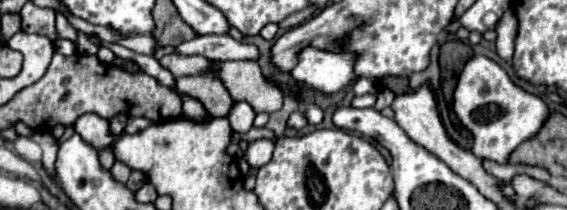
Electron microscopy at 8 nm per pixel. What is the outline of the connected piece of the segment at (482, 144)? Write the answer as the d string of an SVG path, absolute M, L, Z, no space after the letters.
M474 55L460 71L454 89L452 109L458 121L474 137L472 153L480 159L492 159L496 163L506 163L506 157L522 141L538 133L538 127L542 127L546 115L550 113L548 105L540 97L530 95L518 85L514 85L508 73L496 61L484 55Z

